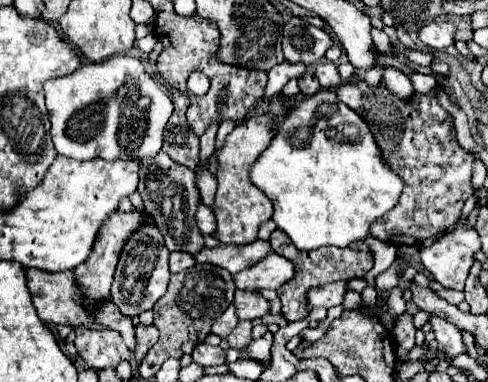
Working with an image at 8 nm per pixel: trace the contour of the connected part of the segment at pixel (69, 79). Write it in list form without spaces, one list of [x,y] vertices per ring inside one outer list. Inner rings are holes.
[[[113,55],[101,63],[85,63],[71,75],[49,79],[45,85],[45,103],[51,119],[51,139],[55,151],[71,159],[139,159],[145,155],[157,155],[163,145],[163,129],[171,117],[173,103],[165,91],[143,69],[143,63],[129,55]]]

